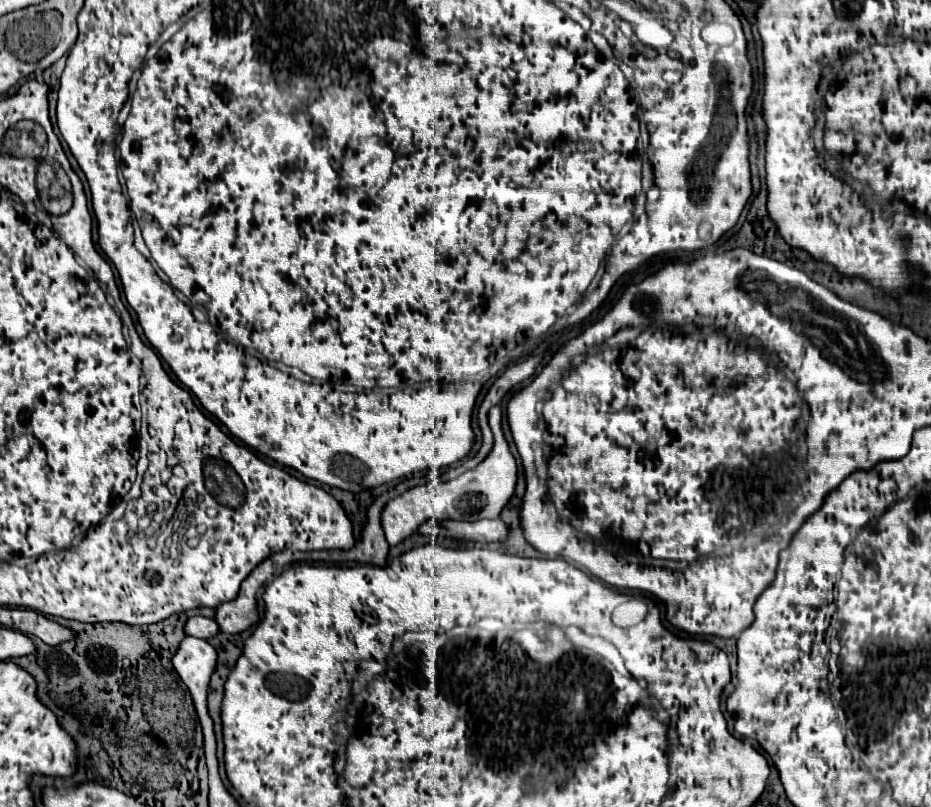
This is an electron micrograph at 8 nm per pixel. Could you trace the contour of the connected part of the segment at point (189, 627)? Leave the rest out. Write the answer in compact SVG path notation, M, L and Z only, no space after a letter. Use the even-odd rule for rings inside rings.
M190 617L188 623L186 623L186 635L192 635L192 637L210 639L218 633L220 633L218 623L210 617Z

